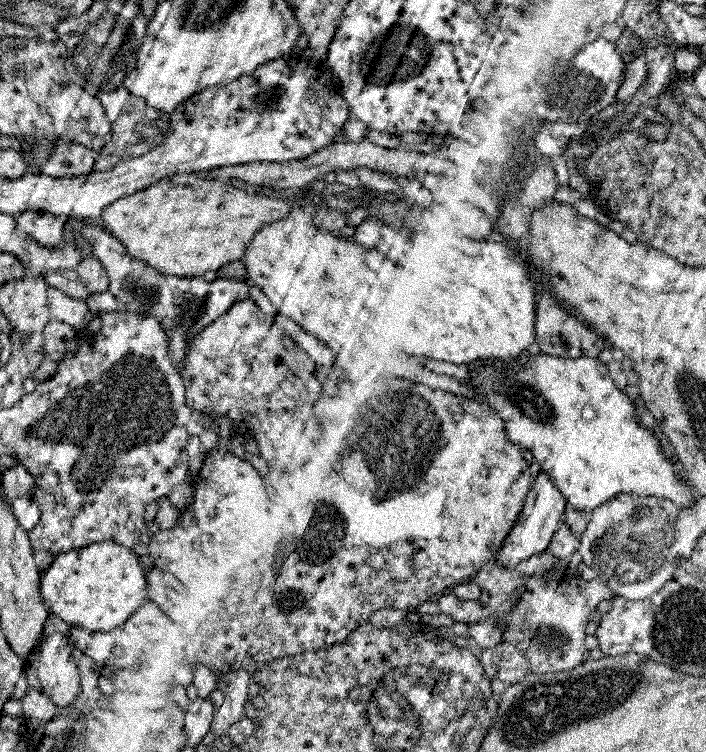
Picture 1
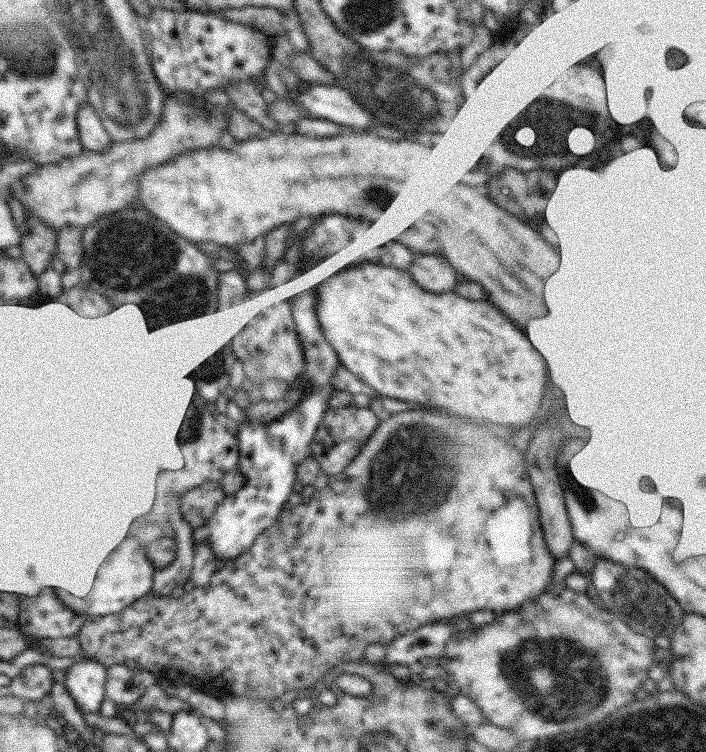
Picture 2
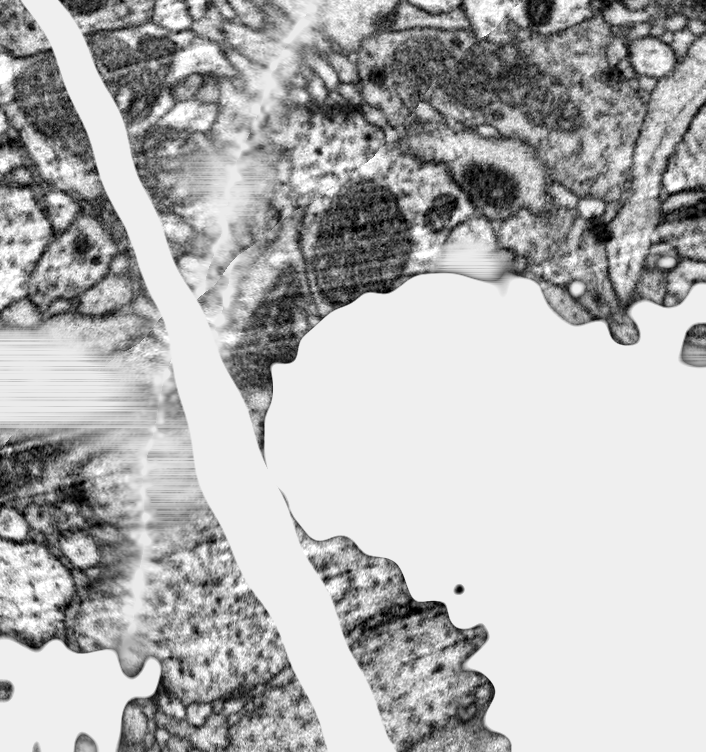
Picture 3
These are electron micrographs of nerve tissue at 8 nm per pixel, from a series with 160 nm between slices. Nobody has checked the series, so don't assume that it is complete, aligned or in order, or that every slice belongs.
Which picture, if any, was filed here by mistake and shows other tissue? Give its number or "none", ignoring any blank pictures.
none

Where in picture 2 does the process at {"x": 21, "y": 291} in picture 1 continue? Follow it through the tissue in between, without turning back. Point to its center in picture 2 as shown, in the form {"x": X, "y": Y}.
{"x": 10, "y": 278}

